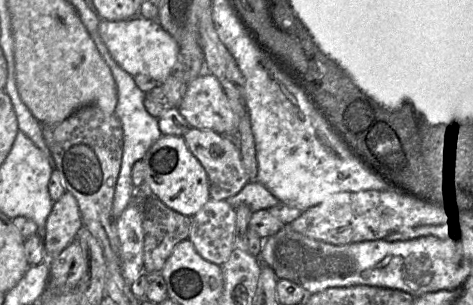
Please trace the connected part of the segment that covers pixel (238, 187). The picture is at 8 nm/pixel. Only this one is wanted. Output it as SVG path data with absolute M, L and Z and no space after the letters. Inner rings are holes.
M190 127L183 138L207 172L211 200L227 200L238 194L251 181L243 165L239 146L231 137L220 135L212 130Z

